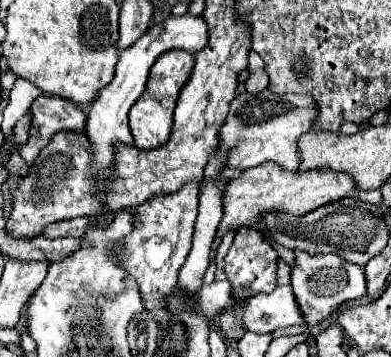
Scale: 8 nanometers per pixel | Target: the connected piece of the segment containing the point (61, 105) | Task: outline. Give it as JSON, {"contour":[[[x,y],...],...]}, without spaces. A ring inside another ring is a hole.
{"contour":[[[39,96],[31,106],[31,136],[27,144],[19,146],[19,156],[31,166],[39,156],[39,150],[47,146],[53,134],[71,130],[83,134],[87,114],[83,108],[57,96]]]}

